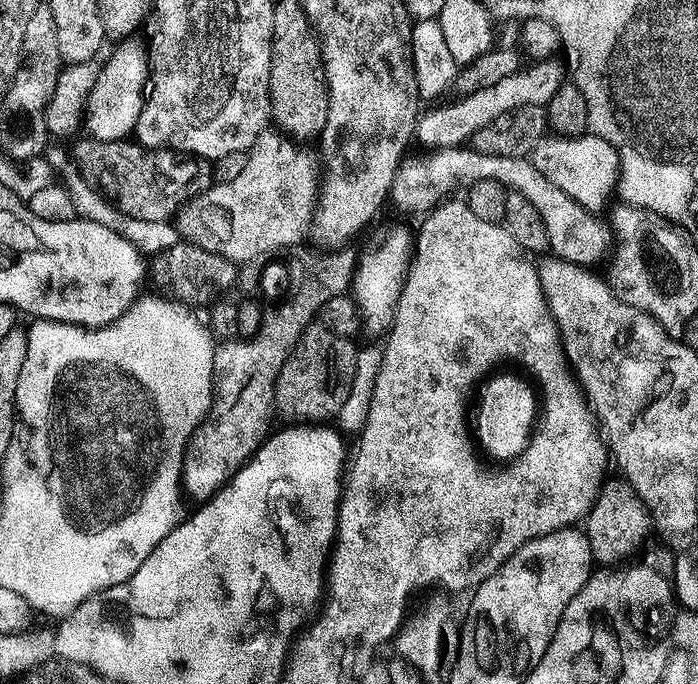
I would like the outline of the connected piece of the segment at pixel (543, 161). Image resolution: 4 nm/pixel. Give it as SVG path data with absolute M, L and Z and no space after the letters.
M591 134L583 136L549 135L541 140L540 145L532 151L530 159L534 167L540 170L554 186L558 186L558 190L562 190L562 194L568 194L574 202L578 202L588 212L603 213L603 208L609 207L608 199L614 196L620 183L620 156L616 153L616 148L610 146L610 142Z

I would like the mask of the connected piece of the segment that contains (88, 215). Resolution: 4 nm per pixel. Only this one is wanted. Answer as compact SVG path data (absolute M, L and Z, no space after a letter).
M54 144L47 145L44 157L48 165L51 166L53 173L56 173L59 183L63 185L68 193L77 219L98 222L100 226L106 226L107 229L112 229L116 233L122 234L127 241L146 256L155 256L181 243L182 237L175 223L171 221L148 222L145 219L131 218L130 215L114 207L109 200L101 195L95 185L85 179L80 169L79 161L73 155L71 158L62 147L54 146Z

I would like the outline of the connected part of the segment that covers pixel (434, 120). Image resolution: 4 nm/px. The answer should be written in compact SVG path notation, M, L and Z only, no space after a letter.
M555 59L533 63L532 70L518 71L510 78L502 78L502 82L494 82L494 86L486 86L486 90L474 90L474 94L456 98L453 104L430 109L416 121L415 143L425 144L428 150L459 148L467 145L476 133L490 126L494 118L502 118L502 114L518 110L518 106L547 105L554 90L558 90L558 86L566 80L565 69L563 72L556 63Z

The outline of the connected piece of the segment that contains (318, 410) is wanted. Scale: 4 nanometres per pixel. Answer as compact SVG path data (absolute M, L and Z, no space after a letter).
M313 322L302 334L302 338L294 346L294 350L286 358L276 383L275 411L289 416L292 422L328 422L339 417L343 403L350 394L351 383L354 381L357 345L351 339L334 334L321 322Z

